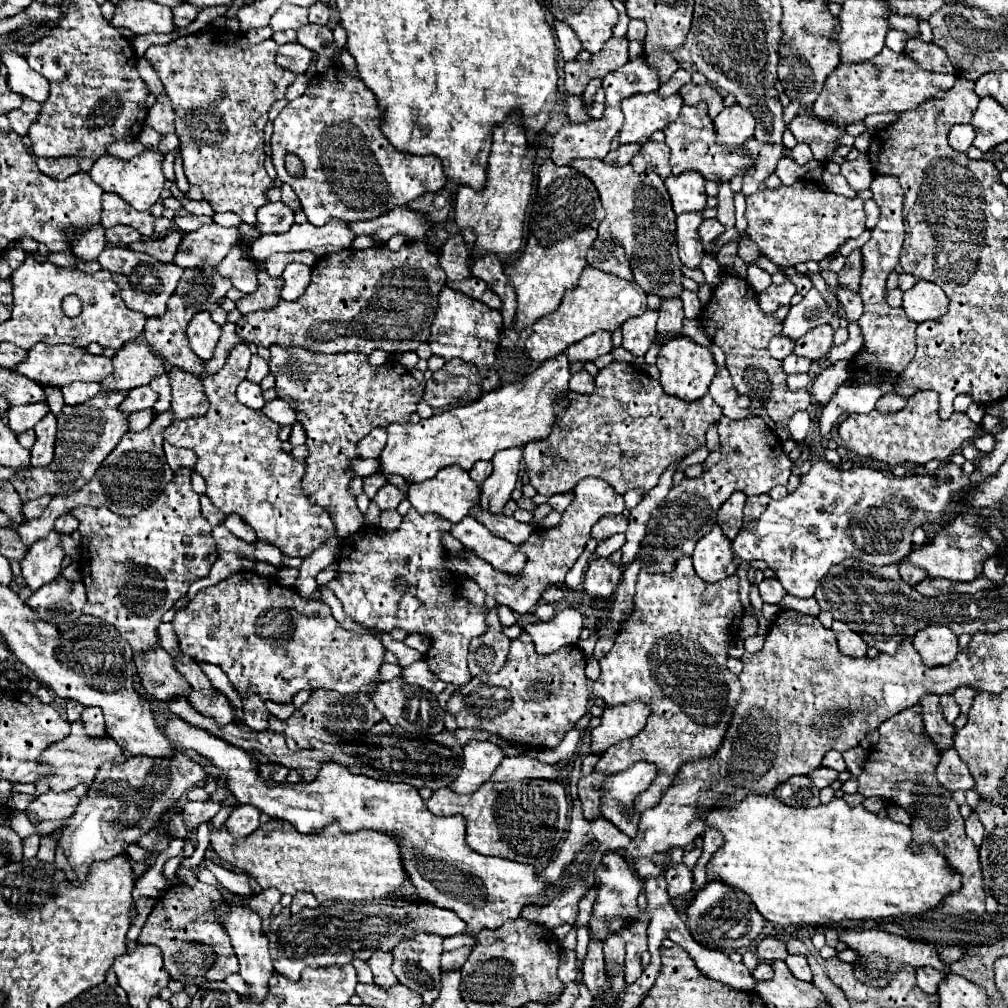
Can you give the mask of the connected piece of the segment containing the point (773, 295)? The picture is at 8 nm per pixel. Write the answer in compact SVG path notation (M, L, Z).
M786 281L784 285L770 285L766 291L758 295L760 309L764 313L774 313L778 307L790 305L790 299L794 293L796 293L796 287L790 281Z

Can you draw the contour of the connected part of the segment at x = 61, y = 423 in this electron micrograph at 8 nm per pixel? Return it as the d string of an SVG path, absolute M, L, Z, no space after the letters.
M100 391L90 401L76 405L76 407L64 407L58 417L58 437L56 437L56 453L48 467L32 467L20 477L12 477L12 485L22 497L22 501L38 499L42 495L64 495L64 493L76 493L76 489L82 489L92 479L92 473L100 469L102 461L114 451L114 447L120 443L122 435L128 431L128 419L118 413L118 405L122 403L124 393L104 393Z

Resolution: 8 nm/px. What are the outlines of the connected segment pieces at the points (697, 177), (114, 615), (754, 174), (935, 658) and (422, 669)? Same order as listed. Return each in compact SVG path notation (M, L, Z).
M696 171L670 175L664 179L676 215L684 211L702 211L706 207L704 177Z
M178 469L174 479L166 485L166 493L162 493L156 503L138 513L136 517L120 517L104 507L76 507L70 513L80 521L82 535L82 581L86 585L88 601L84 605L84 613L100 617L102 621L114 625L120 635L132 645L134 653L148 653L150 649L160 647L158 625L162 623L162 615L188 593L188 587L208 577L212 563L218 557L216 543L212 537L212 525L200 513L200 495L192 491L188 469Z
M750 137L744 143L744 149L748 149L748 157L750 155L754 157L754 165L744 175L744 187L742 187L742 193L748 197L758 191L760 183L764 183L764 179L776 169L778 159L784 155L782 155L782 145L768 145L768 143L756 141L754 137Z
M930 625L918 631L912 639L912 645L920 653L926 667L948 665L956 659L956 653L960 651L958 637L944 625Z
M424 661L412 663L412 665L408 667L408 671L406 671L406 679L408 679L408 683L416 683L416 685L428 689L428 691L434 693L434 695L440 695L440 693L448 687L448 683L446 683L446 681L440 681L440 679L426 667Z

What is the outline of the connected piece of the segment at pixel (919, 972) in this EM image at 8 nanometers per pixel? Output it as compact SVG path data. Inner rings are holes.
M924 967L924 969L916 969L916 979L918 979L918 987L926 993L936 993L938 989L938 981L944 977L944 973L936 971L934 967Z

